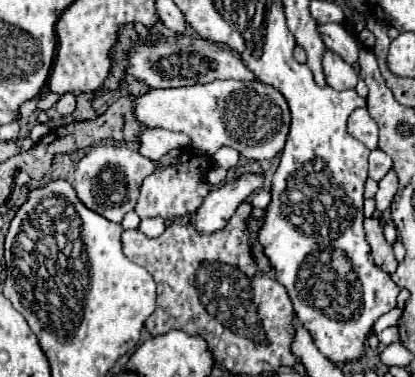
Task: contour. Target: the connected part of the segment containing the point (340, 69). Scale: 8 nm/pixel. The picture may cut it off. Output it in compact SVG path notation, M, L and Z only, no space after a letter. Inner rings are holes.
M326 50L324 54L324 74L328 86L332 86L334 90L350 90L358 82L356 70L350 64L346 64L336 52L330 50Z

